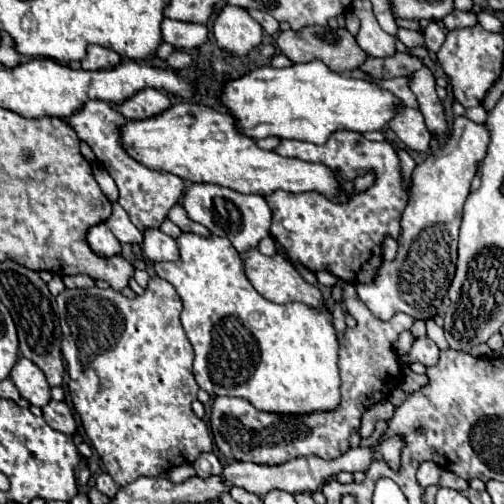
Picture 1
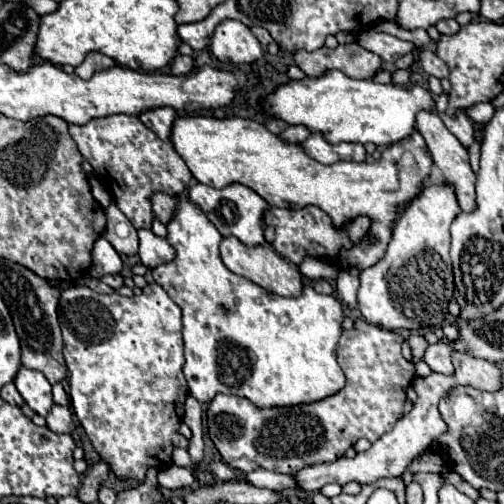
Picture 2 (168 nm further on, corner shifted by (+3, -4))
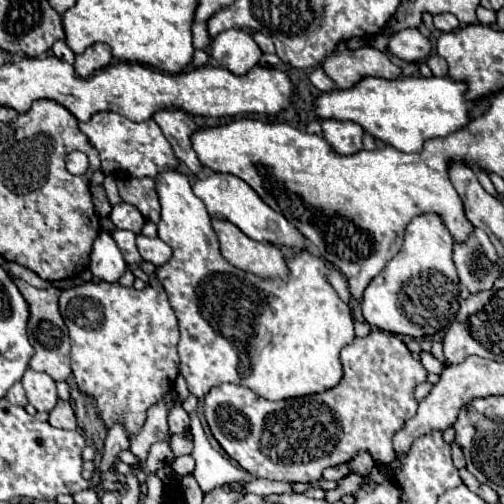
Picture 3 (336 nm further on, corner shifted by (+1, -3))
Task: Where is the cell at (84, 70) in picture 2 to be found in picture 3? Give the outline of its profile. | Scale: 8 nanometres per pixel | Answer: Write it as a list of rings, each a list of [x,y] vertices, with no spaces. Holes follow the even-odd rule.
[[[92,44],[90,48],[86,48],[82,54],[76,56],[74,68],[80,76],[90,76],[94,70],[108,66],[112,60],[110,54],[110,46],[108,44]]]

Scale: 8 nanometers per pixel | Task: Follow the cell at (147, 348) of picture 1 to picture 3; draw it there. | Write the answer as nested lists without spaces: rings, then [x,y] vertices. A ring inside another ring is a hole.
[[[84,282],[82,286],[64,290],[60,294],[60,312],[70,332],[72,372],[78,388],[94,396],[108,428],[116,420],[124,420],[124,424],[128,424],[128,434],[136,434],[144,424],[146,410],[174,388],[174,378],[178,370],[178,320],[168,304],[164,288],[148,286],[144,290],[136,290],[120,286],[118,282]]]

